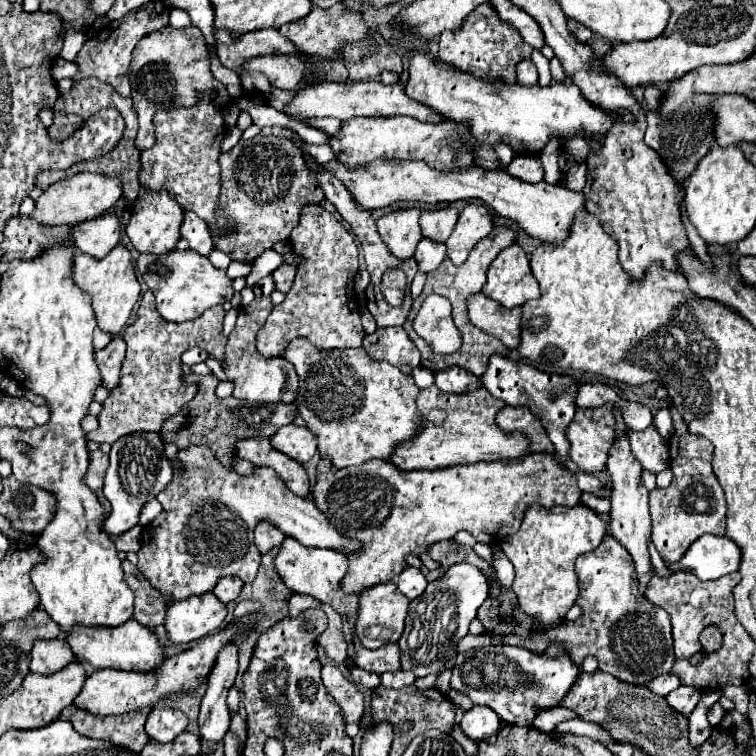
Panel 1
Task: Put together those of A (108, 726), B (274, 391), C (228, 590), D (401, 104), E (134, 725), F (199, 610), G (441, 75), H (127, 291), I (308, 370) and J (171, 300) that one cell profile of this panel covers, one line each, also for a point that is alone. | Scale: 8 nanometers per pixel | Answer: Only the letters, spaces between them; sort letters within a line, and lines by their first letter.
A E
B
C
D
F
G
H
I
J

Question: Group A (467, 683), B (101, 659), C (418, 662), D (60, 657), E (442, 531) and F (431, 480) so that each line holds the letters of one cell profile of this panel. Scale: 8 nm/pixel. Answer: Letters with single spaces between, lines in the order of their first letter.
A
B
C
D
E F

